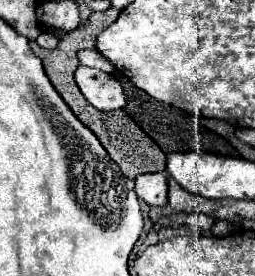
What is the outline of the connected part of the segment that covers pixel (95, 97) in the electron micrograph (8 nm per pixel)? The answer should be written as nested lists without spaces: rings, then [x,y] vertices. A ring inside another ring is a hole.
[[[78,66],[76,84],[84,98],[98,110],[116,110],[126,104],[122,84],[112,74],[96,68]]]

